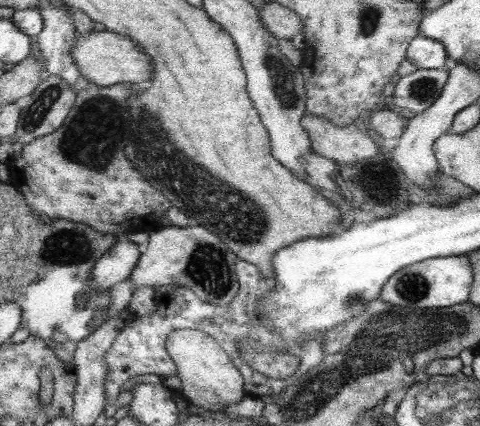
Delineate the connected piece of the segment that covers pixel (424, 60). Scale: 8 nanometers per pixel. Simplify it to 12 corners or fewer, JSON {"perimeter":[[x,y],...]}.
{"perimeter":[[416,36],[408,61],[419,69],[445,69],[443,42]]}

